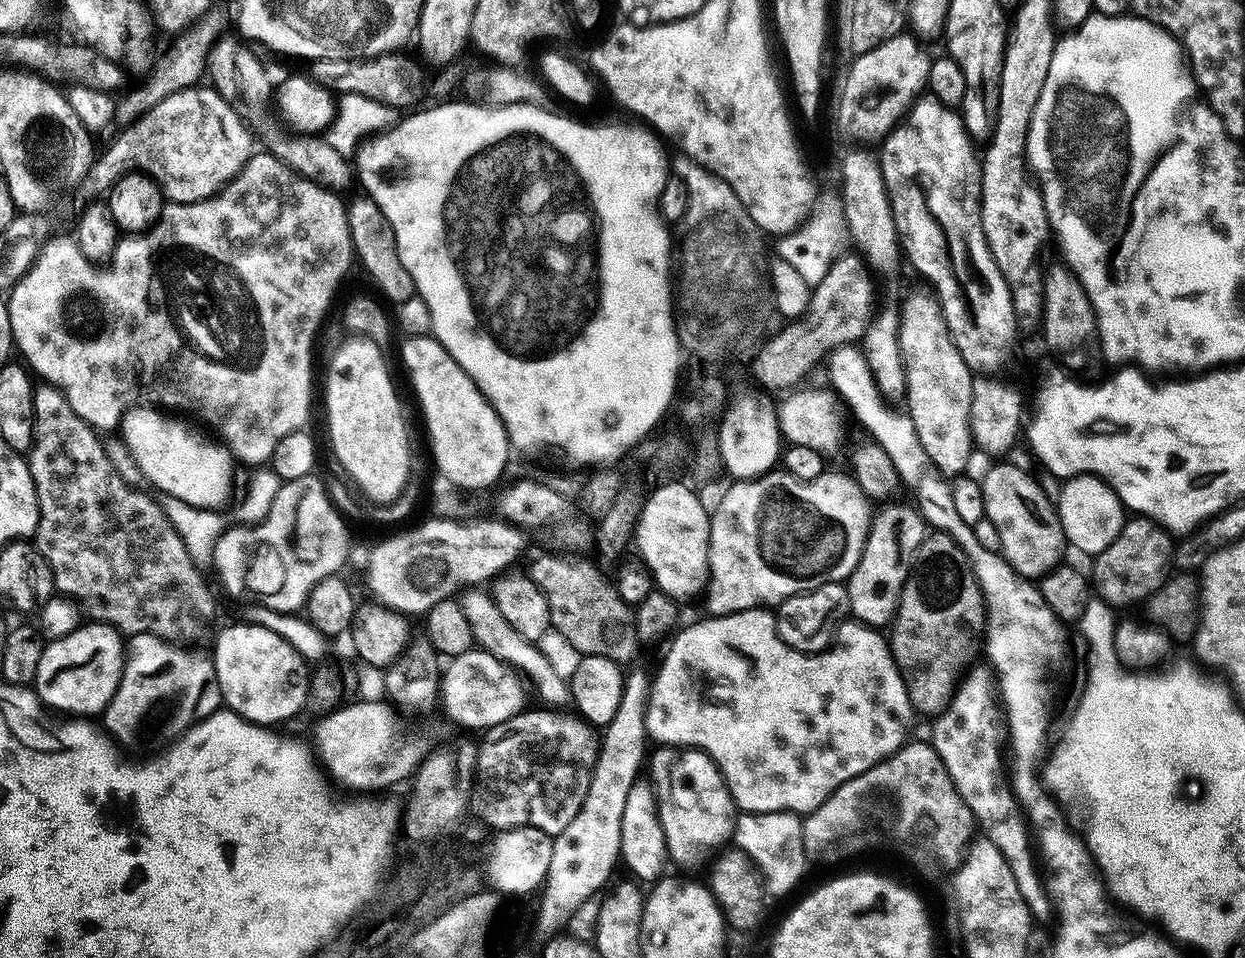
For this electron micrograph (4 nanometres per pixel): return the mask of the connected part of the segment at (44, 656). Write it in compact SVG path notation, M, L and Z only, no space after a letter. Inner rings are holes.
M86 622L75 630L67 632L64 637L51 639L43 647L32 683L33 691L38 700L47 708L54 708L68 713L68 716L90 718L92 714L101 715L109 704L119 680L121 680L124 666L125 647L120 632L105 623Z

